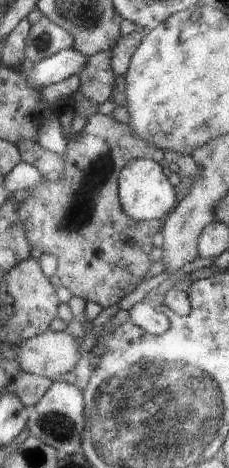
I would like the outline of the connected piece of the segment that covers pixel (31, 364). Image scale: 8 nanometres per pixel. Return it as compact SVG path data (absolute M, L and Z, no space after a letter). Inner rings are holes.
M46 330L30 340L24 340L17 344L18 346L18 364L24 372L38 375L44 378L52 379L55 376L64 376L71 378L76 364L81 357L80 346L82 345L81 338L74 338L68 332L54 332Z

